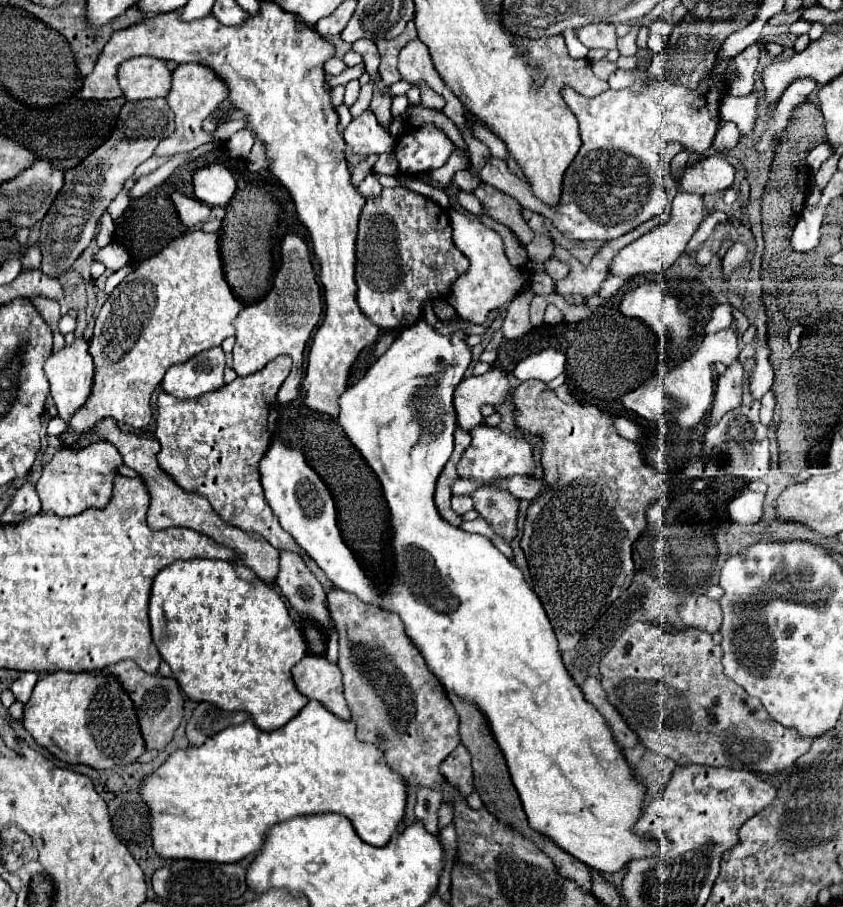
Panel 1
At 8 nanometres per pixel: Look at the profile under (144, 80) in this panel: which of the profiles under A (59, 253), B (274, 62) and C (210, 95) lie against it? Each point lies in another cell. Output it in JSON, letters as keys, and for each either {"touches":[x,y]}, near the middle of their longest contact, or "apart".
{"A":{"touches":[144,98]},"B":{"touches":[130,58]},"C":{"touches":[170,84]}}

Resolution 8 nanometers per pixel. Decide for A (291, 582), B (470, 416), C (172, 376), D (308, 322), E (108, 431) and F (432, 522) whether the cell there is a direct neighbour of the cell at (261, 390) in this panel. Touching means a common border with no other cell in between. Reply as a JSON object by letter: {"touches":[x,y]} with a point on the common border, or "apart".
{"A":{"touches":[290,551]},"B":"apart","C":{"touches":[192,398]},"D":{"touches":[283,381]},"E":{"touches":[206,499]},"F":{"touches":[269,504]}}

